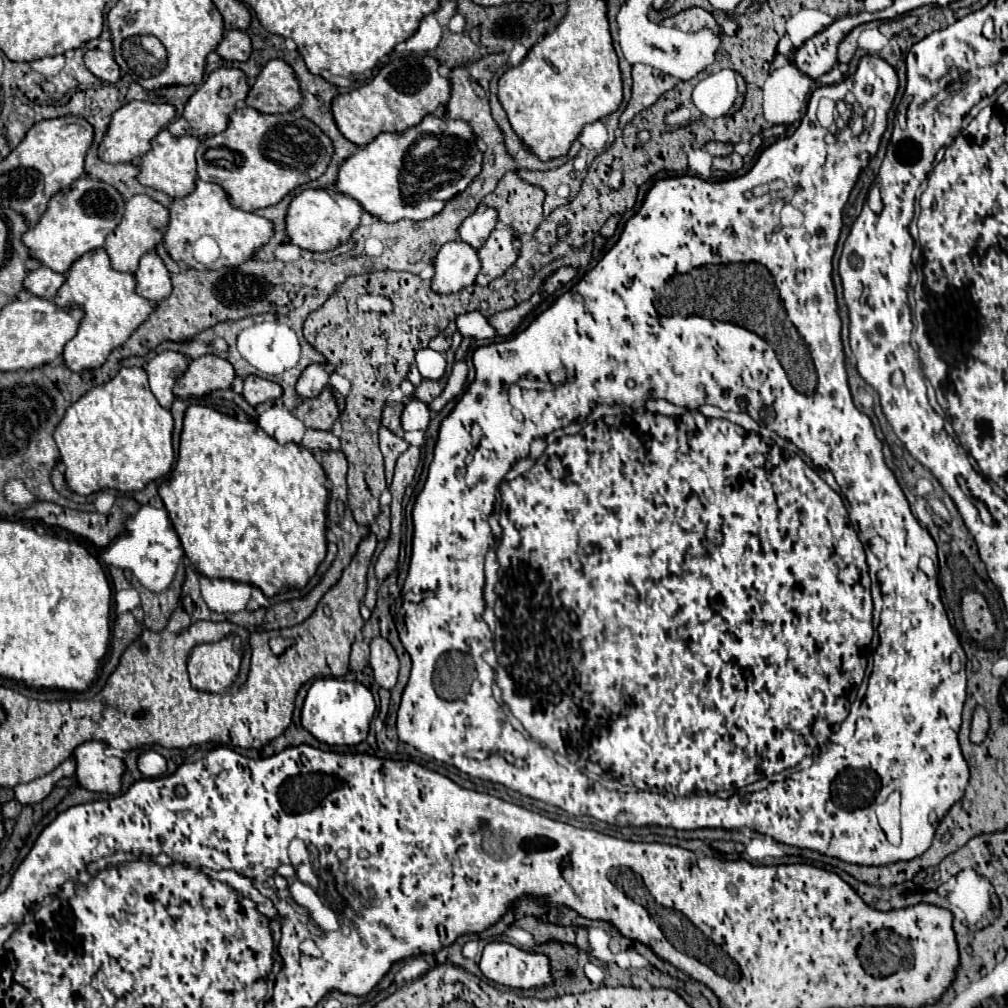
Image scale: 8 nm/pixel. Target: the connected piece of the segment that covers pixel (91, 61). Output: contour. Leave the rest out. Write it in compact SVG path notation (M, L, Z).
M101 49L87 51L87 53L85 53L85 65L89 67L89 71L91 71L95 77L99 77L99 79L103 79L103 81L107 81L107 83L115 83L115 81L119 81L119 77L121 77L119 65L115 63L113 55L111 55L111 53L105 53L105 51L101 51Z

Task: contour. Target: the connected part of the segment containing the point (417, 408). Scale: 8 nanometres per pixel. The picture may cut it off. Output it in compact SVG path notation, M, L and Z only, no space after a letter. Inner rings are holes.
M415 397L409 401L409 405L405 405L403 415L401 415L401 427L403 431L425 431L429 425L429 407L421 401L417 401Z

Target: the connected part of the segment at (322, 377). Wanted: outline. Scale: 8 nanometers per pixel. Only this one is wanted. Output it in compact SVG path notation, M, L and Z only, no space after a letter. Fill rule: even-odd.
M309 365L297 381L297 393L301 397L317 397L329 385L329 371L325 365Z

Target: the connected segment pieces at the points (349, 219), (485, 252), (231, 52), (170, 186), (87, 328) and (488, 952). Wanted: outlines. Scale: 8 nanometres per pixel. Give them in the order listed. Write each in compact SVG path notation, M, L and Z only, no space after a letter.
M305 189L291 201L287 209L287 235L291 243L299 245L301 249L329 251L351 239L363 213L365 209L359 205L359 201L335 189L331 189L331 193L327 189Z
M499 223L485 245L479 249L481 273L477 275L479 285L489 285L493 279L501 277L519 257L519 249L515 247L515 229Z
M229 29L225 31L217 53L227 61L247 61L251 55L251 39L245 31Z
M163 129L153 141L151 141L151 151L143 155L143 161L139 165L139 183L153 187L157 191L167 193L169 197L185 197L195 189L197 181L197 163L195 163L195 153L199 149L201 141L197 137L185 135L185 137L173 137L167 129Z
M95 249L79 257L67 271L67 281L53 299L59 307L81 307L85 317L77 335L65 345L63 357L71 371L99 369L115 347L121 347L131 333L155 311L155 303L135 293L135 275L111 269L105 249Z
M487 943L481 955L481 971L487 979L515 987L531 989L551 983L551 965L545 955L527 953L511 943Z

